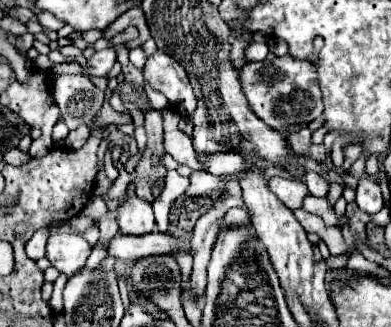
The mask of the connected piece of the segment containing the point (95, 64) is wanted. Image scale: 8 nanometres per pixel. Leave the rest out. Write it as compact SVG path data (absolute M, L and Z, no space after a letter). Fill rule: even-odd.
M113 48L99 50L87 60L87 68L83 68L83 74L85 76L105 76L113 64L115 64L115 50Z

